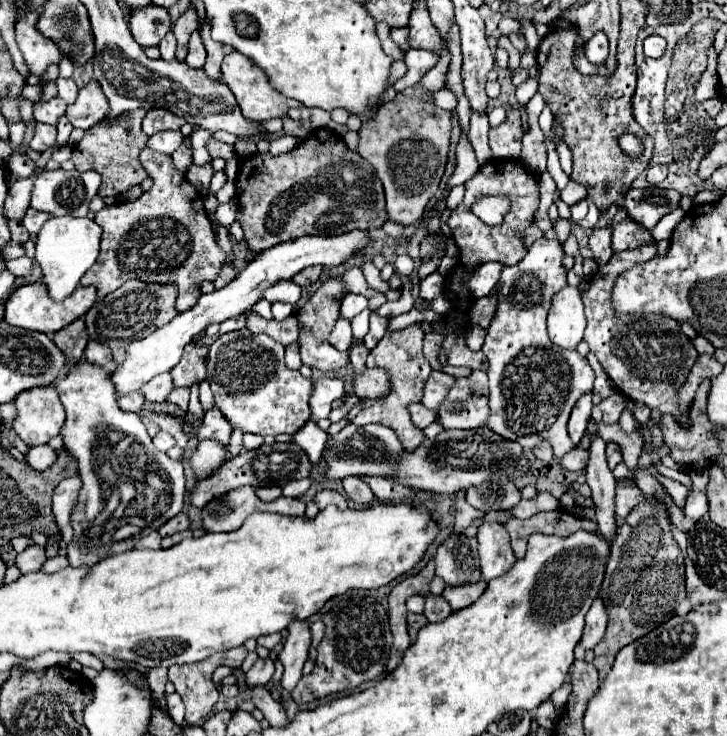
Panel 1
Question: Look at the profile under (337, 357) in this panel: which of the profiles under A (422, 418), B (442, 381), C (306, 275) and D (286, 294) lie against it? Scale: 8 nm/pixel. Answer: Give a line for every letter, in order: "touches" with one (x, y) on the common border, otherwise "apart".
A: apart
B: apart
C: apart
D: apart

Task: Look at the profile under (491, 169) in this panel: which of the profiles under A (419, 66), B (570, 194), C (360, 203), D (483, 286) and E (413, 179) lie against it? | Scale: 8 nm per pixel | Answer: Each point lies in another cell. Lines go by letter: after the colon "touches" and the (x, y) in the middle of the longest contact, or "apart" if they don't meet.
A: apart
B: apart
C: apart
D: touches (488, 261)
E: apart

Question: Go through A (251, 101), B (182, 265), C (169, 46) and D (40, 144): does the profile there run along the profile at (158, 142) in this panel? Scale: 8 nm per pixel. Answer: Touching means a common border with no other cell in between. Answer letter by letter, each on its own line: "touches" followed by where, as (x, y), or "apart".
A: apart
B: touches (158, 151)
C: apart
D: apart

